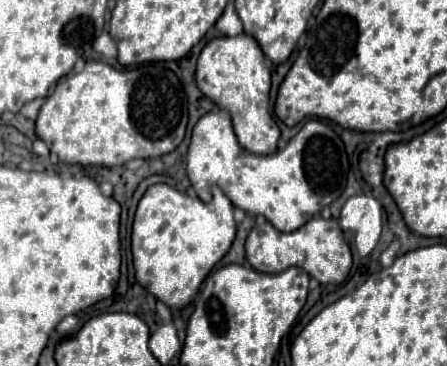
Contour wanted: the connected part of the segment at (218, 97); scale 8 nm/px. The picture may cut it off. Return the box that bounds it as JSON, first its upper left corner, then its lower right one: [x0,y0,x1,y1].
[196,34,280,156]

